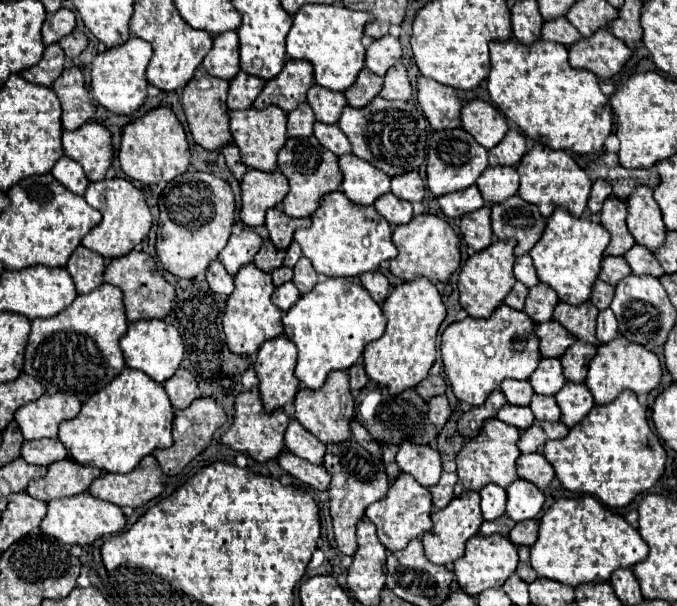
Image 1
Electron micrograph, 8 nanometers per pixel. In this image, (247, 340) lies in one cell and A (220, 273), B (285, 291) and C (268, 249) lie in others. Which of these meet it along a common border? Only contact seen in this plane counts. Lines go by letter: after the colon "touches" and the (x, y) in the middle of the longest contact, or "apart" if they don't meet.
A: touches (234, 287)
B: touches (274, 303)
C: touches (260, 269)

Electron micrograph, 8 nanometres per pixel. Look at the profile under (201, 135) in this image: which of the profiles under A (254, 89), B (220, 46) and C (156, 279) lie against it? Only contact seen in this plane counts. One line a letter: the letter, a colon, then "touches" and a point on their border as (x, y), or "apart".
A: touches (226, 96)
B: touches (218, 77)
C: apart

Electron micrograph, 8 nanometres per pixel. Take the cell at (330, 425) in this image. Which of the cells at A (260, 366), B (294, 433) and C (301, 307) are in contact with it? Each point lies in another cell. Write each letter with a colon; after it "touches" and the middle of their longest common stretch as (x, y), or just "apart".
A: touches (296, 393)
B: touches (309, 431)
C: touches (325, 380)

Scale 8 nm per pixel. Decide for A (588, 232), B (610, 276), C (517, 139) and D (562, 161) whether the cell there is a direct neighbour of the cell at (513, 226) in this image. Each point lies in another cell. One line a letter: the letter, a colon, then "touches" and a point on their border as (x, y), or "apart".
A: touches (540, 237)
B: apart
C: apart
D: touches (532, 204)

